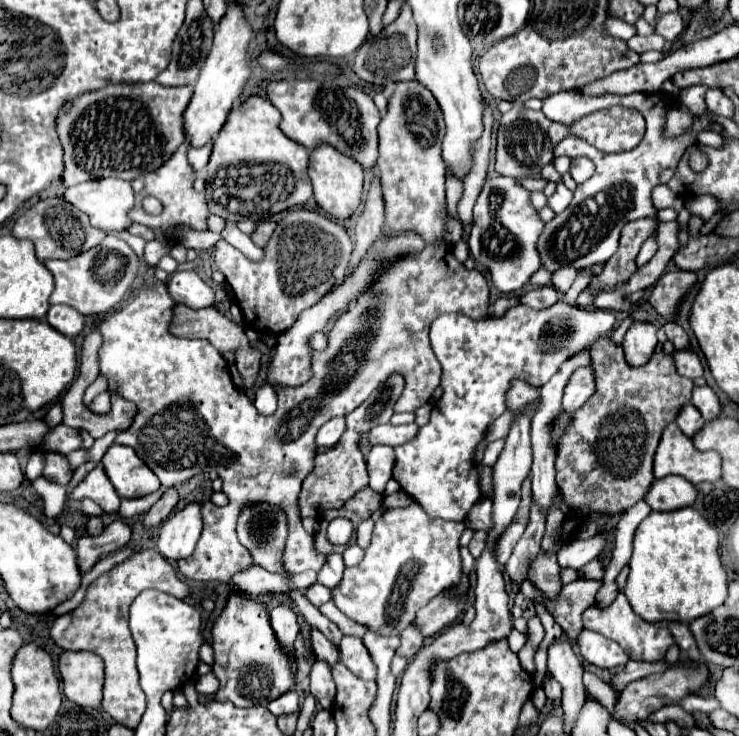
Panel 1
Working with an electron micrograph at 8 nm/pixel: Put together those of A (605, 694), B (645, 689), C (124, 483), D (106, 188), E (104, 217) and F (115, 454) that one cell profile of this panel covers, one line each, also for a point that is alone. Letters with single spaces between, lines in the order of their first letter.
A
B
C F
D E

